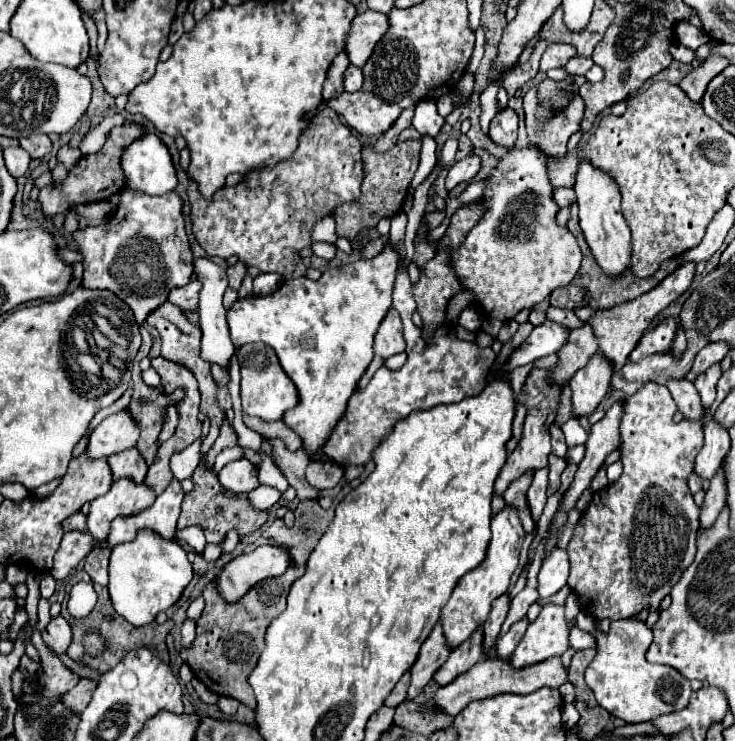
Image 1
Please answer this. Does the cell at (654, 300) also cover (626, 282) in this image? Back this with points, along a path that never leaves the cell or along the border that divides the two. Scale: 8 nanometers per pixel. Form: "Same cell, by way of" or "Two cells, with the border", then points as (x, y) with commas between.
Two cells, with the border (596, 312), (620, 305), (622, 302), (633, 300), (649, 292), (660, 284), (664, 278), (673, 273), (677, 268), (677, 264)

